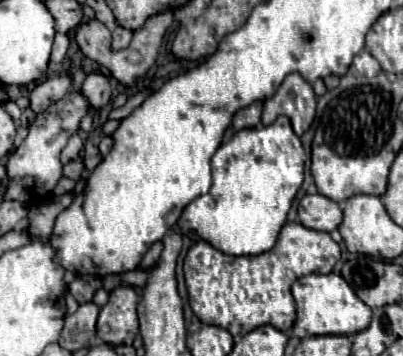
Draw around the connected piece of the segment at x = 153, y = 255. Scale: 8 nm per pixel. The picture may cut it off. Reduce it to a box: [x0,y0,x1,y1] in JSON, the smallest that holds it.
[139,242,163,269]

